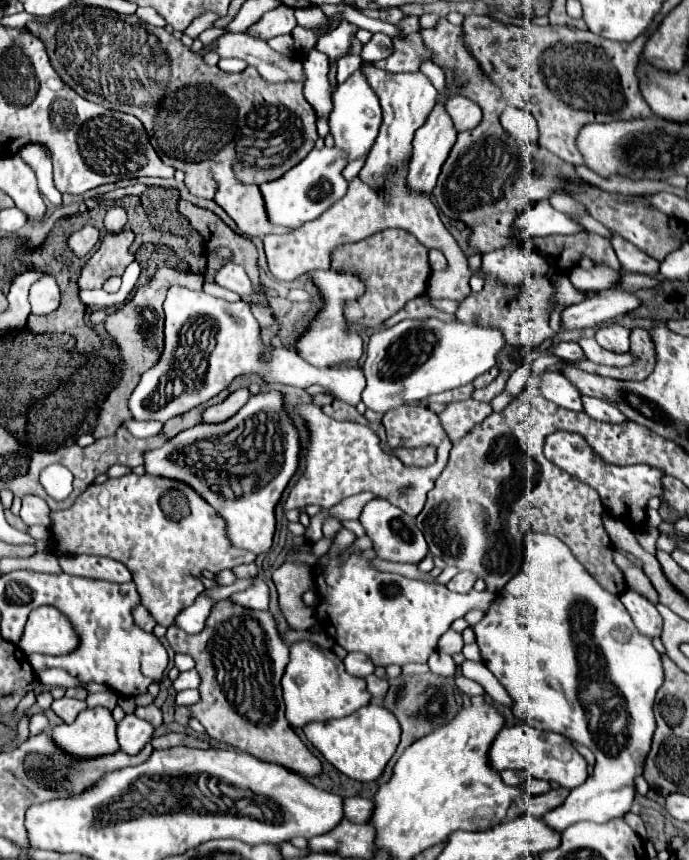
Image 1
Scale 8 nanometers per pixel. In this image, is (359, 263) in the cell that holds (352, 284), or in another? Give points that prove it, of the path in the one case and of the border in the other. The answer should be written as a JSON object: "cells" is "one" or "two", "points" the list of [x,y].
{"cells":"two","points":[[331,267],[337,270],[354,272],[362,277],[366,284],[363,296],[346,305],[345,316],[349,323]]}

